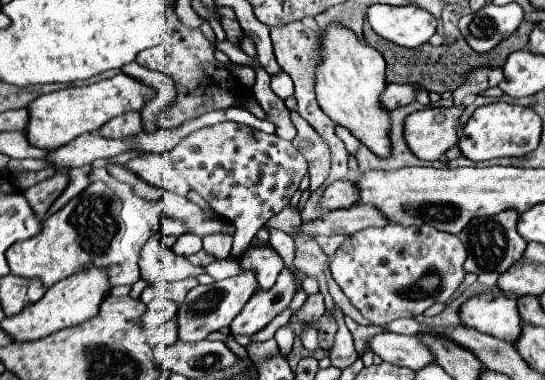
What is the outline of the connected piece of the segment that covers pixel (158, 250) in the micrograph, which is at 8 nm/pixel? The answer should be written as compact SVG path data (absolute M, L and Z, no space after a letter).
M158 233L150 237L150 241L142 247L138 265L140 265L140 277L146 283L180 281L206 273L204 267L196 267L186 257L178 257L174 255L172 249L162 247Z

